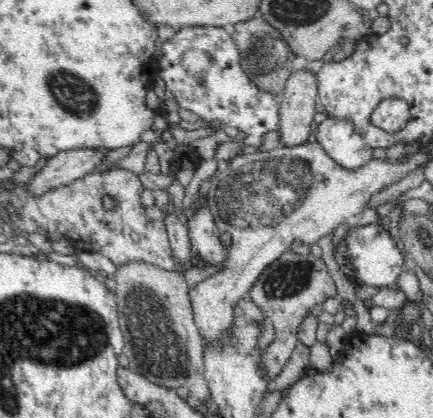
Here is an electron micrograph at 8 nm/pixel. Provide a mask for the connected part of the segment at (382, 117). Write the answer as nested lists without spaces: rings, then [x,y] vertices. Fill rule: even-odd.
[[[401,98],[384,99],[372,111],[371,124],[386,131],[398,132],[409,123],[409,106]]]

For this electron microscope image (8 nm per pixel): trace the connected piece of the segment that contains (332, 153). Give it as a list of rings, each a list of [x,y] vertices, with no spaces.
[[[328,116],[316,127],[312,136],[322,145],[328,157],[345,170],[358,170],[373,159],[373,148],[366,144],[350,121]]]

